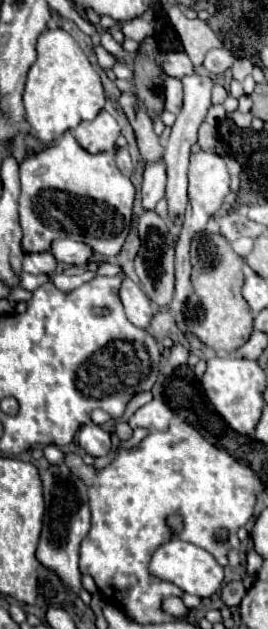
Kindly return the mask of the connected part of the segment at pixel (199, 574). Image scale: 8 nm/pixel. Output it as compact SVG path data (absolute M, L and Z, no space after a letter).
M169 540L153 552L151 562L149 562L149 574L159 580L171 582L179 586L183 592L195 594L199 598L209 598L223 584L223 568L217 564L217 560L207 550L191 542L181 542L181 540Z

